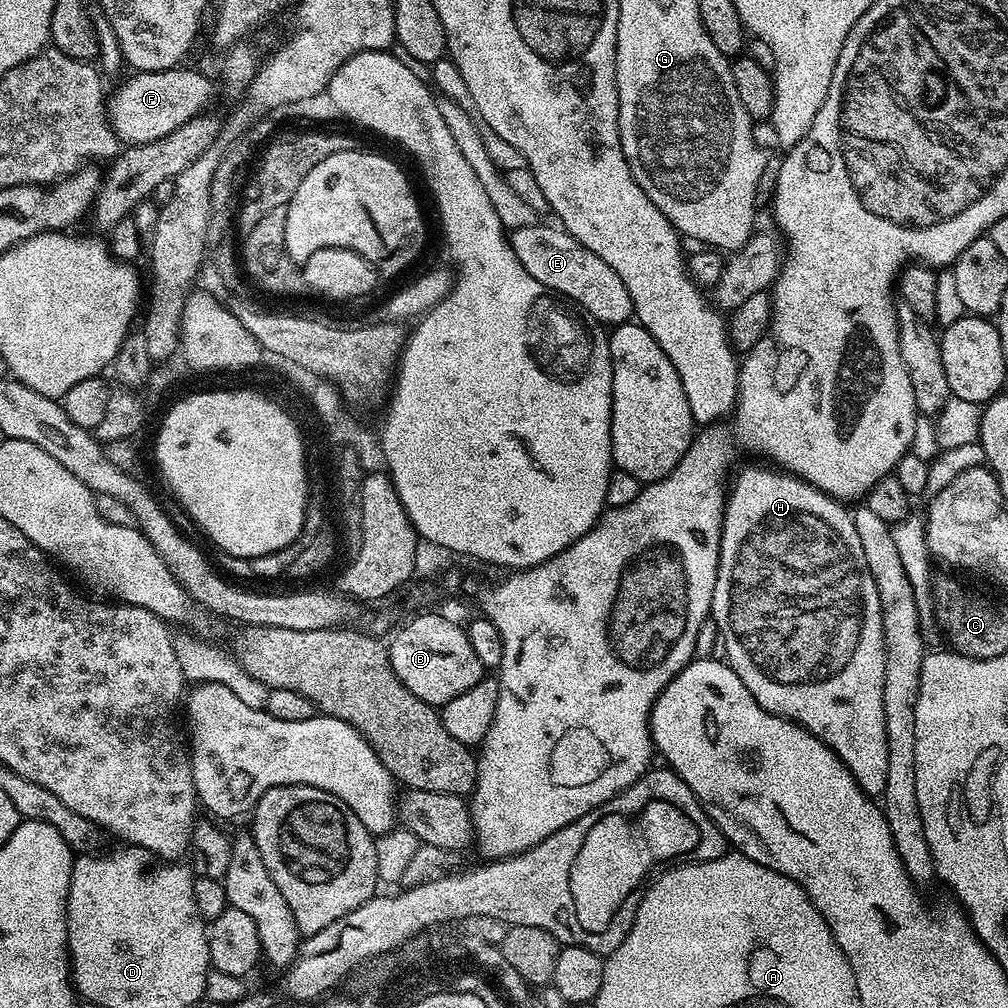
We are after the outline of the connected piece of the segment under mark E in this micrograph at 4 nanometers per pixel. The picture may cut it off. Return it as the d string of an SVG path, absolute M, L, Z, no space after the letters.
M535 223L531 226L515 229L510 236L510 243L515 256L531 275L542 282L550 292L560 293L572 300L577 300L592 315L593 321L604 326L615 326L631 321L634 313L630 294L622 286L622 278L590 250L586 250L561 227L542 226Z

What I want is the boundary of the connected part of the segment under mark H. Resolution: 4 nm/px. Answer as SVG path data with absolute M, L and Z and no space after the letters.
M776 466L764 467L768 468L742 469L737 474L736 481L734 476L727 489L710 619L716 626L722 648L724 644L723 655L726 657L726 663L732 667L734 674L738 674L738 678L742 678L746 690L754 694L758 706L762 706L770 714L801 724L827 748L834 750L834 754L850 770L850 774L867 796L883 797L886 786L886 710L882 706L882 694L888 659L884 649L883 614L878 589L874 584L870 566L866 564L865 551L862 550L861 539L858 538L852 521L852 512L841 501L828 496L814 485L807 484L791 472L785 472Z

